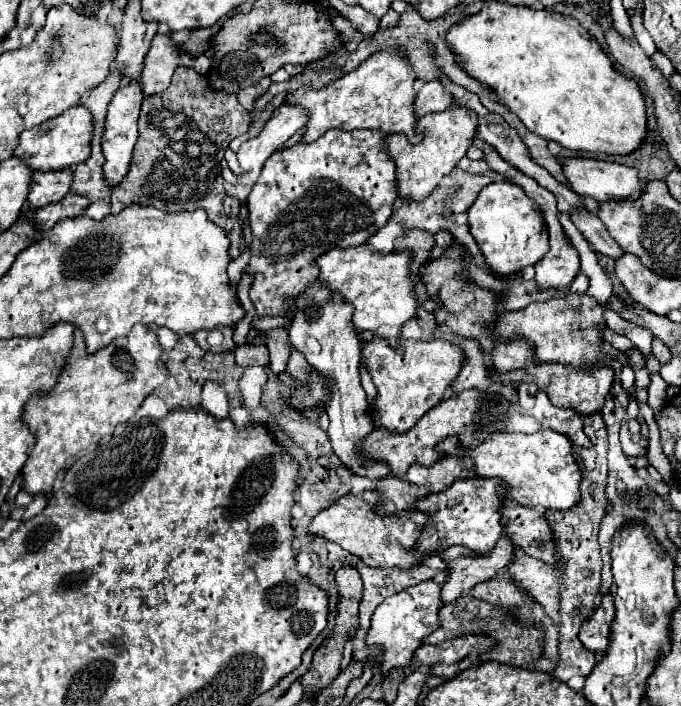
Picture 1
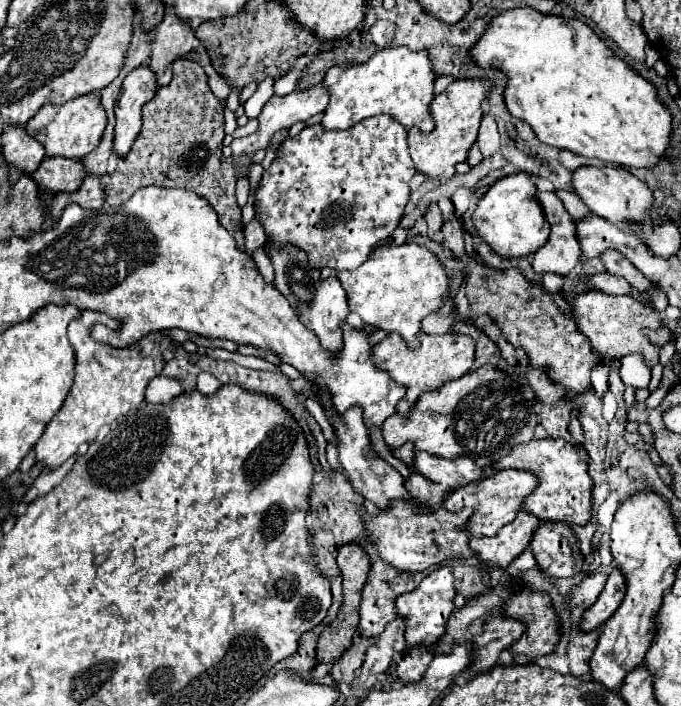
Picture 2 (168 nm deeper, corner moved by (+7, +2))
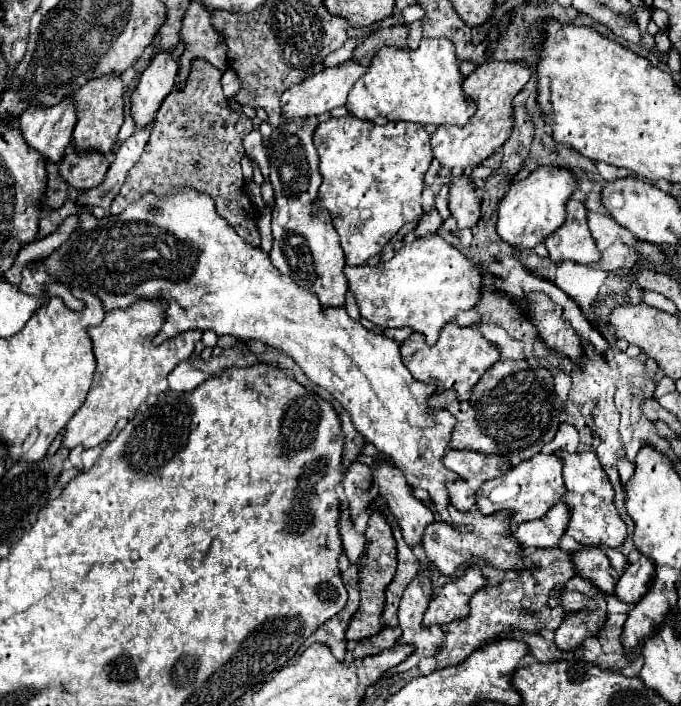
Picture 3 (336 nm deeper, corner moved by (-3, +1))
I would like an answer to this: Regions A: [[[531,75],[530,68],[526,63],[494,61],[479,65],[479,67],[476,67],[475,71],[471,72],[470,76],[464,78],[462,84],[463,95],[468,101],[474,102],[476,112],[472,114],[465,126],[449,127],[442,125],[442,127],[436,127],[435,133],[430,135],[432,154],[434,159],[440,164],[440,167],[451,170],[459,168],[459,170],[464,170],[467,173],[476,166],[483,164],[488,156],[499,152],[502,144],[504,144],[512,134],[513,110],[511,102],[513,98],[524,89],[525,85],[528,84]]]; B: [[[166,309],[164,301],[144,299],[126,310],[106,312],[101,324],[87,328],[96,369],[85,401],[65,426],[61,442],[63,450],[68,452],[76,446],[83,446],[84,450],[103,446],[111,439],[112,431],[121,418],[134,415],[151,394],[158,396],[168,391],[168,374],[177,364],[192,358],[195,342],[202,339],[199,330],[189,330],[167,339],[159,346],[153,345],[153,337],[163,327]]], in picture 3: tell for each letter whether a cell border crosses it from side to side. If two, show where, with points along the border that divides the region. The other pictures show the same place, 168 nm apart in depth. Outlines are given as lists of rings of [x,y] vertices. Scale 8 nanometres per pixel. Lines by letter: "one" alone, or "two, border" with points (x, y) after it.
A: one
B: one

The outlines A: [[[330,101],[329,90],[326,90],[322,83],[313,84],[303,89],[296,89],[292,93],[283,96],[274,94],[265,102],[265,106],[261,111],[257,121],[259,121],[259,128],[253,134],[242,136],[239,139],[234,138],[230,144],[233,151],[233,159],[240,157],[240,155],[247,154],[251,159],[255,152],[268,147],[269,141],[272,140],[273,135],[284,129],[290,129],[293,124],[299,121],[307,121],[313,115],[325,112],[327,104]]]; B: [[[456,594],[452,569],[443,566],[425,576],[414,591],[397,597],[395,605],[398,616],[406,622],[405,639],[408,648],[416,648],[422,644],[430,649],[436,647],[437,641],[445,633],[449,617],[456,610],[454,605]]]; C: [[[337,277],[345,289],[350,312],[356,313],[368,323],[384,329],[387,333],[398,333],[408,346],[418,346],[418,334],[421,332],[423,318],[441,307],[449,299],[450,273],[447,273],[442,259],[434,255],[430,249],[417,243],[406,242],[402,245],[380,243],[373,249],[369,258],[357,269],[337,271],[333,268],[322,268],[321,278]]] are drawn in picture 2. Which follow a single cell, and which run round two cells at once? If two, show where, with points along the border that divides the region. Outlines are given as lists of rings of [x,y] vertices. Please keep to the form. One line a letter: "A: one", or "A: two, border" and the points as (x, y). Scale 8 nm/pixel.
A: one
B: one
C: one

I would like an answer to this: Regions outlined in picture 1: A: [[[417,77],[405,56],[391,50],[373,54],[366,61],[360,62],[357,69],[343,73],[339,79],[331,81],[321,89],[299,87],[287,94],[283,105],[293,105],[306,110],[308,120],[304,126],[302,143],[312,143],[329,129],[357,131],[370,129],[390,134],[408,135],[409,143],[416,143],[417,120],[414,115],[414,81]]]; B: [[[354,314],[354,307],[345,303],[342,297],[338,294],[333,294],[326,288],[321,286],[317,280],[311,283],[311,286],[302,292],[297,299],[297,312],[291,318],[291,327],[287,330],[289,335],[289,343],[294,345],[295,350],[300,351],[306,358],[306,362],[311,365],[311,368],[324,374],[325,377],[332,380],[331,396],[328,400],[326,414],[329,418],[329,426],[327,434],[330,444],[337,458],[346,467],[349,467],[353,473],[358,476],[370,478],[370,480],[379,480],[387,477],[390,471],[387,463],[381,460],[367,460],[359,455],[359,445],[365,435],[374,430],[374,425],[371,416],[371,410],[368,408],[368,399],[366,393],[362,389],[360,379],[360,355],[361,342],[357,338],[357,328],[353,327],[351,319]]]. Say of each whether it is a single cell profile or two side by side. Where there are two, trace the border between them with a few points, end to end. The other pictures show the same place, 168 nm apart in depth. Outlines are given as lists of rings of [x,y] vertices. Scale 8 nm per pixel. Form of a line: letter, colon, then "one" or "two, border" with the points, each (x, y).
A: one
B: one

